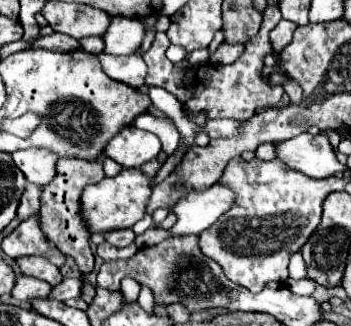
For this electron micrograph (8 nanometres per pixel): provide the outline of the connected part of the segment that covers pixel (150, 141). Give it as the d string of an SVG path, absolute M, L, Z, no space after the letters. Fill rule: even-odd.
M134 125L124 127L104 149L104 155L122 165L124 169L142 167L160 153L160 139L150 133L136 129Z

